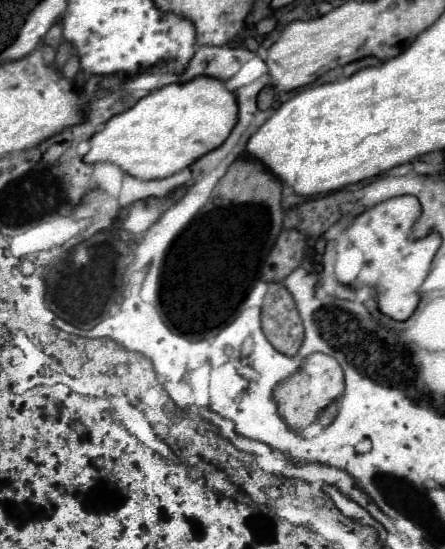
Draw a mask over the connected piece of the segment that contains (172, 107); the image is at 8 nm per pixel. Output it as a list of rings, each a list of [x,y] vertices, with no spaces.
[[[198,76],[198,80],[190,80],[186,84],[168,84],[160,90],[154,90],[130,110],[110,118],[104,124],[104,128],[90,138],[92,148],[84,156],[84,160],[90,164],[112,162],[120,166],[124,172],[132,174],[134,178],[158,180],[158,178],[172,176],[174,172],[182,172],[184,168],[194,164],[194,160],[202,158],[206,152],[220,148],[236,124],[238,124],[236,92],[228,90],[224,80],[218,80],[214,76]]]

